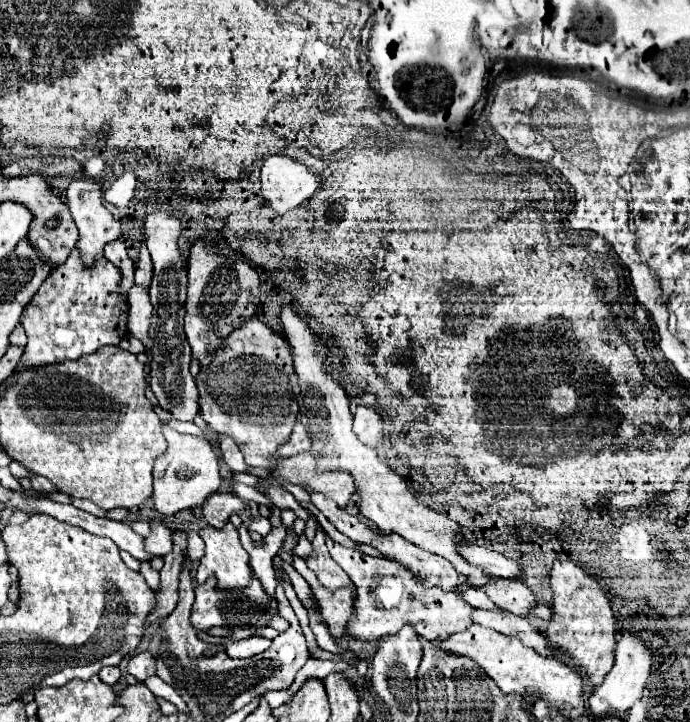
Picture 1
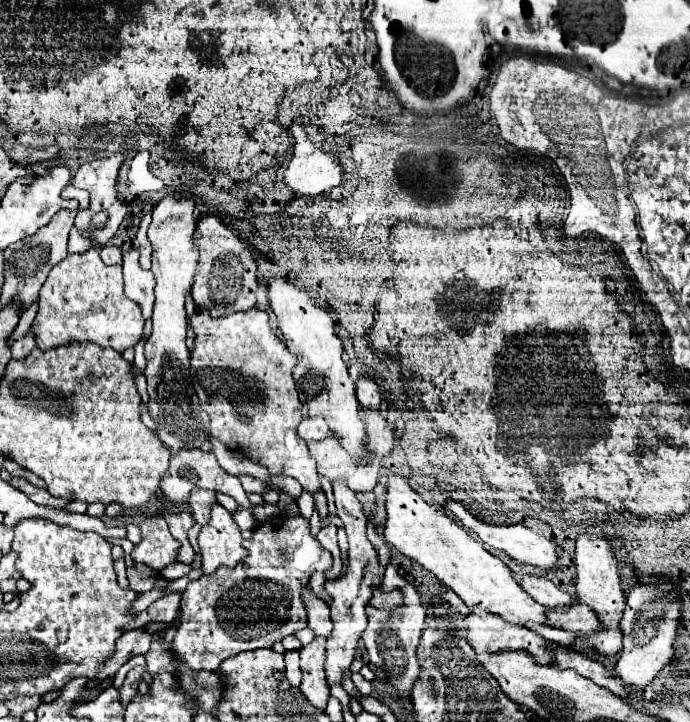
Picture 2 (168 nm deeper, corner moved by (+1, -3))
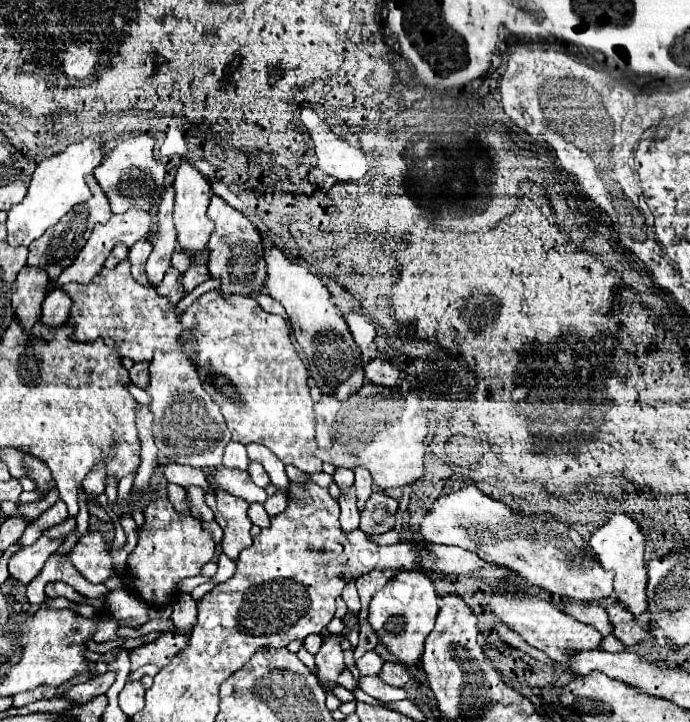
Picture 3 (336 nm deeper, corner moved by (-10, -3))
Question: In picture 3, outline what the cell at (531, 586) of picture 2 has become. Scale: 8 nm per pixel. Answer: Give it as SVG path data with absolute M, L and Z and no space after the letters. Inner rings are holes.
M563 602L563 604L559 604L559 606L561 606L563 612L575 616L577 620L583 620L585 624L595 626L603 636L611 634L611 624L609 624L607 612L605 612L605 608L601 608L599 604L583 604L583 602L581 602L581 604L579 604L579 602L571 604L571 602Z

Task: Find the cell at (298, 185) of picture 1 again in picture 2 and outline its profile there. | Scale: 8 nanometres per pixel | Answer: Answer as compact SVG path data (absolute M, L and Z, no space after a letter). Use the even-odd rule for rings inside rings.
M296 122L290 124L296 144L294 144L294 154L288 164L284 182L296 192L296 196L318 196L322 192L330 192L334 186L340 186L344 168L342 168L340 160L326 146L320 146L320 140L308 140L306 130L299 126L300 124L296 124Z

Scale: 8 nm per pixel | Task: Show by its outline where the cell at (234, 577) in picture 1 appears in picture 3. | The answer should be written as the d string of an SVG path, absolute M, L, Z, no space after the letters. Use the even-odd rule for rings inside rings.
M215 488L215 494L207 494L207 506L215 512L215 520L223 528L223 554L231 560L237 560L239 552L249 548L253 542L249 534L253 524L247 518L249 504L229 492Z

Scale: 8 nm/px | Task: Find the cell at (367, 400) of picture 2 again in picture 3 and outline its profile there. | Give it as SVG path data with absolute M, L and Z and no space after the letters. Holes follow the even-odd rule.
M375 358L369 364L365 364L365 378L373 384L393 388L399 380L399 370L395 366L391 366L389 362Z

